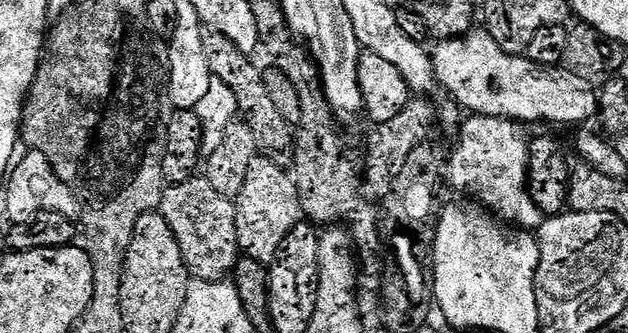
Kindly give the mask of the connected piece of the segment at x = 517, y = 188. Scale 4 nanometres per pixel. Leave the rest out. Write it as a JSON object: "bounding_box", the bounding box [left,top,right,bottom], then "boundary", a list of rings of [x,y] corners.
{"bounding_box":[450,116,546,232],"boundary":[[[486,116],[486,121],[499,121],[500,127],[459,128],[460,140],[451,152],[450,186],[461,191],[461,196],[475,201],[505,224],[535,232],[546,216],[531,200],[528,191],[529,140],[524,140],[525,129],[519,122],[498,116]]]}

